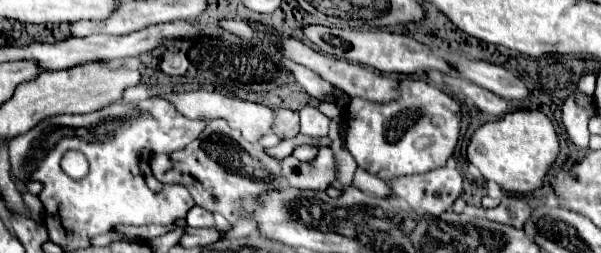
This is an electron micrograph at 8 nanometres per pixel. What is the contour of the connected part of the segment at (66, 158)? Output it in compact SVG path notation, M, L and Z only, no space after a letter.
M68 150L64 156L62 156L62 162L60 162L62 170L74 178L74 180L80 180L88 174L88 160L78 152L78 150Z

